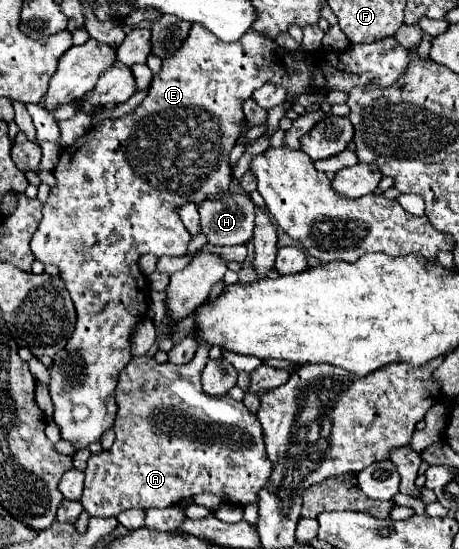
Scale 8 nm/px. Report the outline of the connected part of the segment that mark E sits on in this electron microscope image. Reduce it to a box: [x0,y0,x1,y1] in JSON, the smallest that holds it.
[30,25,408,449]

